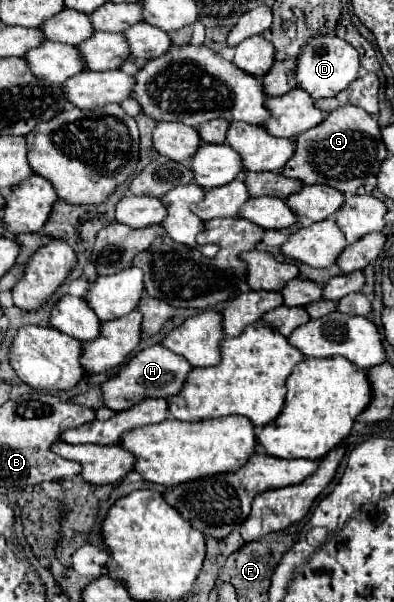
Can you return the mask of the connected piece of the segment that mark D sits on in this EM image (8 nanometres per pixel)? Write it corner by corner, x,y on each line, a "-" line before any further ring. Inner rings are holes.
315,36
309,44
305,44
299,64
297,64
297,86
307,90
315,100
335,96
343,92
357,76
359,76
359,54
357,50
337,36

